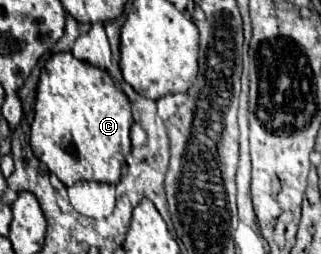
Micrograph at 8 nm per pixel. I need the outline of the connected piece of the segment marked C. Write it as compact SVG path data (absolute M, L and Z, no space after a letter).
M59 52L47 60L37 88L35 120L31 124L31 148L35 156L43 164L47 164L47 168L65 186L73 186L79 180L117 184L121 180L121 168L127 156L131 154L131 136L129 136L131 124L133 124L131 102L113 84L111 76L105 70L77 60L71 52Z

